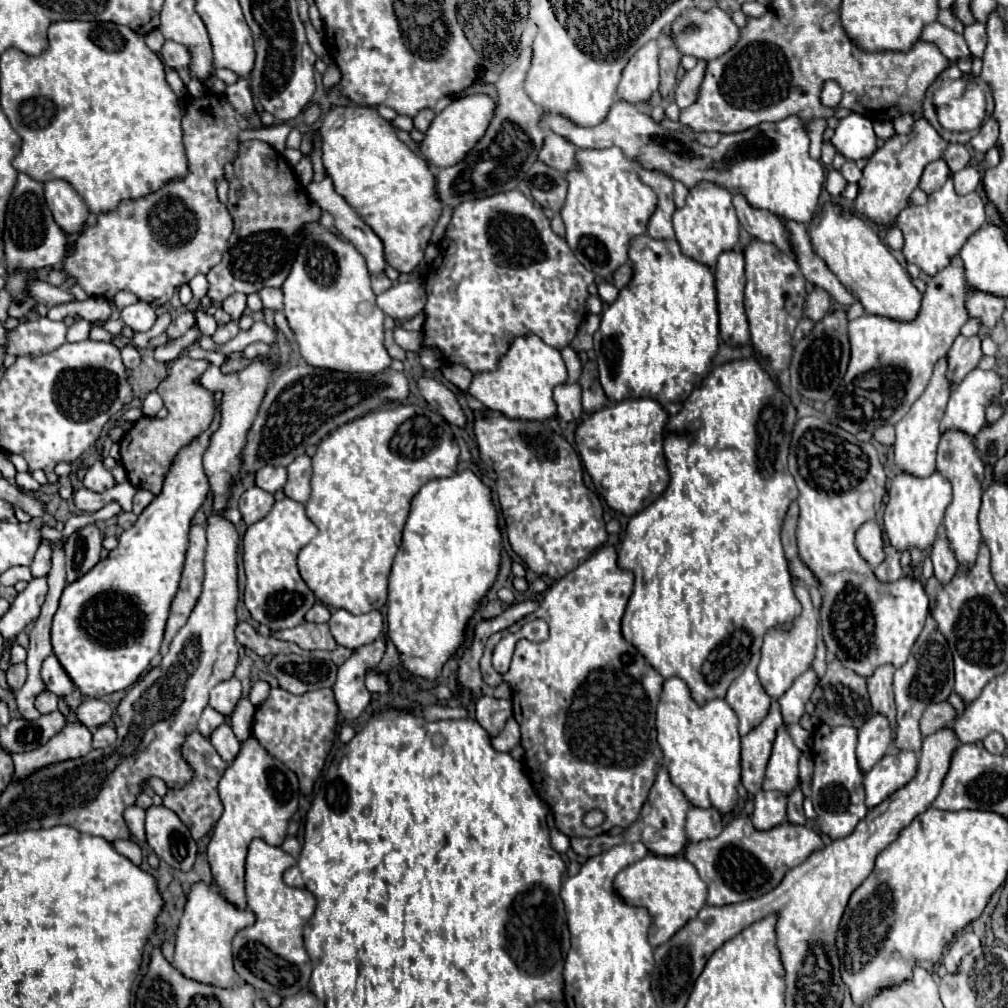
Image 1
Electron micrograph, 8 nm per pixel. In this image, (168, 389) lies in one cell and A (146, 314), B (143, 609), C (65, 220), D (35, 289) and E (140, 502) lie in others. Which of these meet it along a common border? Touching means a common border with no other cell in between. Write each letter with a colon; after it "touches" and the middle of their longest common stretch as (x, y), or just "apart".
A: apart
B: touches (188, 443)
C: apart
D: apart
E: touches (146, 490)

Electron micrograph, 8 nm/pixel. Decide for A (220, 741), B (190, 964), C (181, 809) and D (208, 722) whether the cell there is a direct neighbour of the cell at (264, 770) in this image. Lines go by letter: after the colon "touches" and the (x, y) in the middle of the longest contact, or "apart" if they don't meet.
A: touches (237, 753)
B: touches (227, 899)
C: touches (219, 799)
D: apart

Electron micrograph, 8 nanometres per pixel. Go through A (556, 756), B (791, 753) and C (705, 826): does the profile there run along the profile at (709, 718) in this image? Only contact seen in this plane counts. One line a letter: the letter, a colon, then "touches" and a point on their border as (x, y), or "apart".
A: touches (656, 724)
B: apart
C: touches (708, 807)

